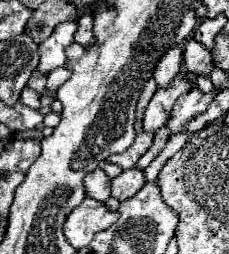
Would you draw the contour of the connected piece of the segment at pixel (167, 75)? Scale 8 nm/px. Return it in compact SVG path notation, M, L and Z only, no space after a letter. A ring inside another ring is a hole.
M176 44L176 48L168 48L160 64L156 64L156 72L154 72L156 84L166 86L180 72L180 66L182 66L182 48Z

